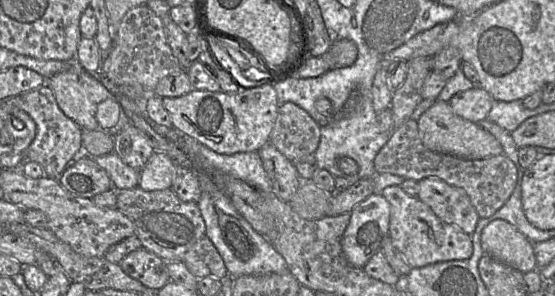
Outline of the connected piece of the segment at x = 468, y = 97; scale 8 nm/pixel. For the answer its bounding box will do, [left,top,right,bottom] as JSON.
[449,85,494,123]

